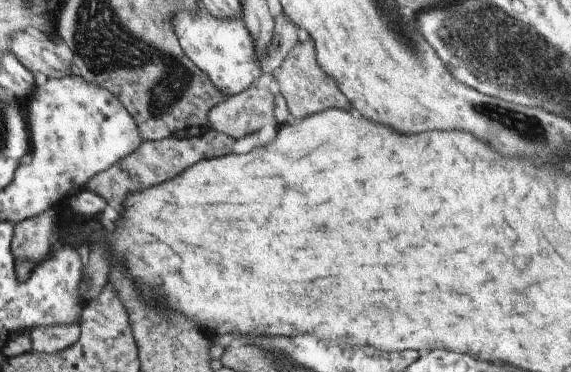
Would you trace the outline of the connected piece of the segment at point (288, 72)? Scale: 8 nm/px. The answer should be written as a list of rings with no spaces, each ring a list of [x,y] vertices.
[[[309,36],[309,40],[297,43],[274,72],[277,88],[287,101],[289,116],[292,121],[309,118],[309,116],[324,110],[337,108],[339,110],[350,110],[352,108],[348,100],[342,96],[339,86],[333,82],[333,78],[329,78],[321,70],[315,56],[315,44],[313,44],[313,38]]]

